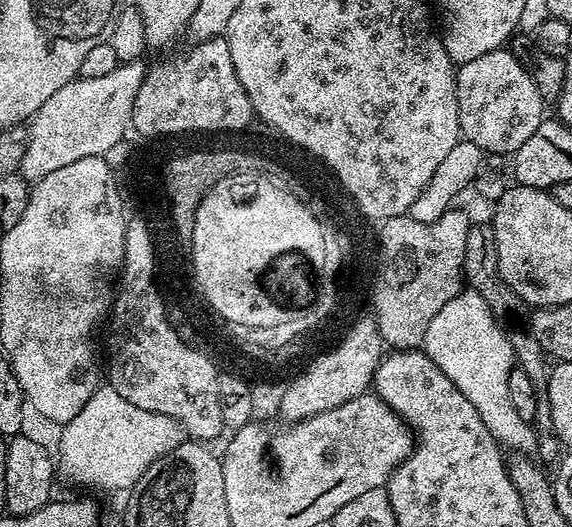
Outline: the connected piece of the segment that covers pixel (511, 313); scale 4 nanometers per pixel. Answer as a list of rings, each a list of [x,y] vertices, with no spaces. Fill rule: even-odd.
[[[471,224],[468,228],[468,244],[464,246],[464,268],[462,276],[465,285],[474,290],[480,296],[484,296],[484,304],[493,312],[494,317],[502,323],[507,334],[510,335],[510,343],[514,346],[515,355],[522,356],[530,351],[534,352],[536,343],[529,331],[530,320],[526,301],[500,276],[498,267],[498,253],[496,252],[496,236],[493,225],[478,226]]]

